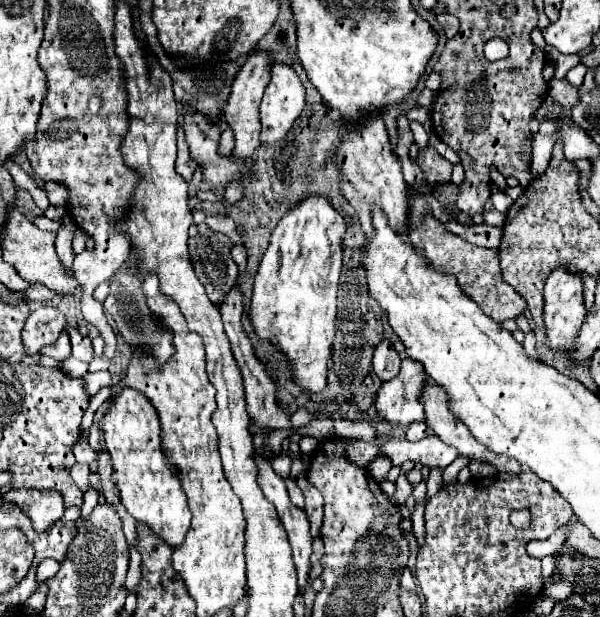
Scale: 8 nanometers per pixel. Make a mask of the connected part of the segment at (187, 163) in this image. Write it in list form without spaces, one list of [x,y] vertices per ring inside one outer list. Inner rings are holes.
[[[180,128],[180,132],[178,132],[178,160],[176,160],[176,172],[178,172],[182,178],[190,180],[192,174],[194,174],[194,170],[196,170],[196,162],[190,158],[188,144],[186,144],[184,132],[182,132],[182,128]]]

